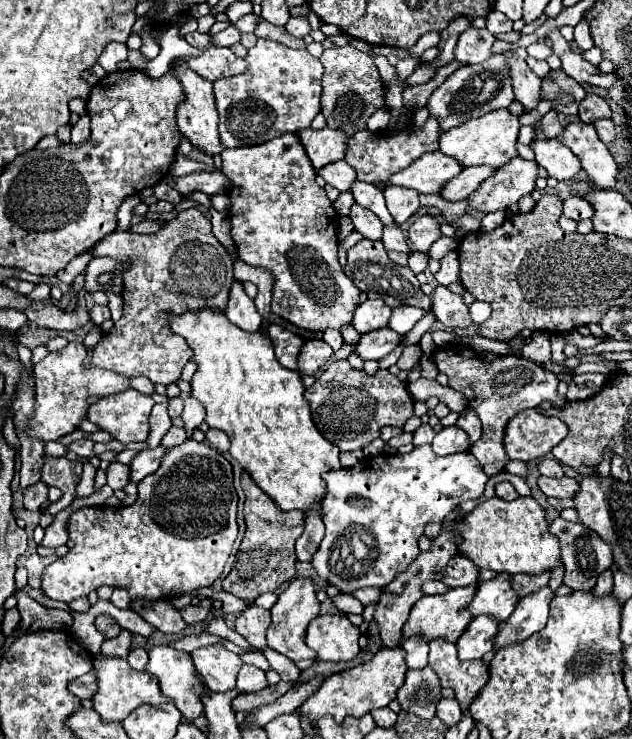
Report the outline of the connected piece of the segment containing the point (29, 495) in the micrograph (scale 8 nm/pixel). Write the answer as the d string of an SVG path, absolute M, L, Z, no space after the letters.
M38 481L24 489L24 507L30 511L40 511L42 503L48 501L48 485L44 481Z

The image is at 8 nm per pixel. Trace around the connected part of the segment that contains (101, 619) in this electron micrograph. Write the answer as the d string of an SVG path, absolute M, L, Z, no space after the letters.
M98 615L96 617L96 629L106 637L106 639L112 639L120 633L120 625L110 617L110 615Z

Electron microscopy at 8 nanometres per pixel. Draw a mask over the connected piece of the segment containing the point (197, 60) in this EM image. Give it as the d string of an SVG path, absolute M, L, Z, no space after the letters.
M208 47L200 57L184 57L180 61L208 81L240 75L246 69L246 63L226 47Z

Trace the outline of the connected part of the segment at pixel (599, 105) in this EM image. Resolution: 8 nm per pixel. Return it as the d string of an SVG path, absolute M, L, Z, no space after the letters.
M588 93L588 95L580 101L578 117L580 117L584 123L592 123L594 119L608 119L608 117L610 117L610 107L608 107L608 103L606 103L600 95Z

